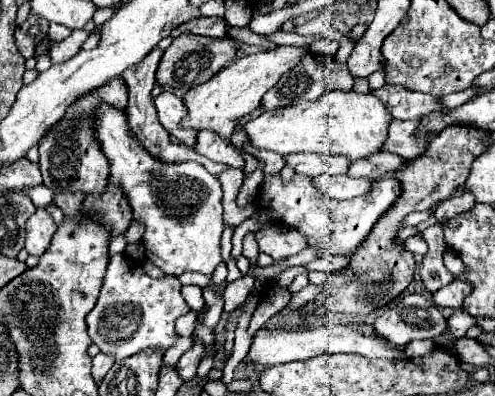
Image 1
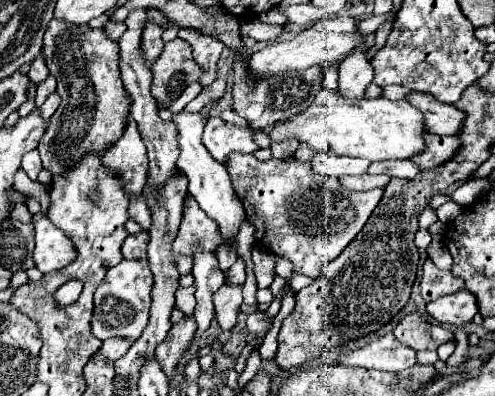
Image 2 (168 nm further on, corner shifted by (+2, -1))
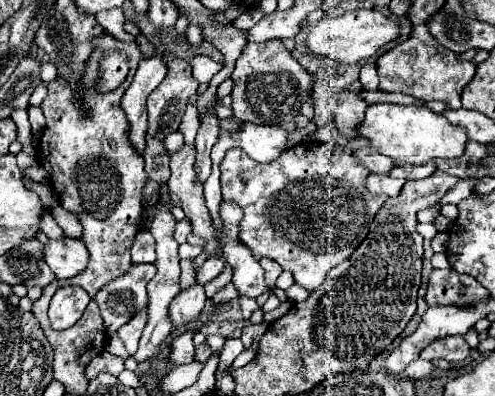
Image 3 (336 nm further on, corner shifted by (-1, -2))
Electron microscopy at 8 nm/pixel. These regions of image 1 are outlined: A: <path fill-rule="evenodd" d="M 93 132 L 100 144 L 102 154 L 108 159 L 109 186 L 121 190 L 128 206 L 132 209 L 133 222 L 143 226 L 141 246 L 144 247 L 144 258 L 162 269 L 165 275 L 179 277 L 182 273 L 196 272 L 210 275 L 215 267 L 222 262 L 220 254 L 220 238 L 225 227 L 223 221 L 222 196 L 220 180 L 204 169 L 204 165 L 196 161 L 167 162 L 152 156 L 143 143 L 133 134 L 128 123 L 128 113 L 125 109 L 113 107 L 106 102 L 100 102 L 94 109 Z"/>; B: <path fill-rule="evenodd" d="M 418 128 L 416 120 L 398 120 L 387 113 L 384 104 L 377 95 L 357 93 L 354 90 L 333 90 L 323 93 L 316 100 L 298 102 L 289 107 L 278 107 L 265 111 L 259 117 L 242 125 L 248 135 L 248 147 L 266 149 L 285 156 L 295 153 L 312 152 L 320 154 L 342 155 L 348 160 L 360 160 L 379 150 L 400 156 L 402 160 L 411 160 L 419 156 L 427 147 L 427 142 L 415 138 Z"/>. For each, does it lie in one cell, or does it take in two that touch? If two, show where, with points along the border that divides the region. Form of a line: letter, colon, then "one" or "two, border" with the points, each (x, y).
A: one
B: two, border (393, 118), (388, 123), (383, 142), (380, 145), (381, 149)

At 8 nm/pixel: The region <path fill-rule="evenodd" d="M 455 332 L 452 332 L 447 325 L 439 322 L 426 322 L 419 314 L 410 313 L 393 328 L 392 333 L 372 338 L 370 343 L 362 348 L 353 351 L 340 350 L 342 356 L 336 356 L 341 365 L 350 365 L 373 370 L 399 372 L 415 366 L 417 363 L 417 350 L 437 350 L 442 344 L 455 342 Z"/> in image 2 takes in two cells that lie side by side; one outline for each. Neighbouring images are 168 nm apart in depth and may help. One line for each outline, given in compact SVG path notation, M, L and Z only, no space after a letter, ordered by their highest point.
M410 313L392 330L393 336L411 350L437 350L442 344L455 342L455 332L439 322L426 322L419 314Z
M386 333L384 336L372 338L370 343L353 351L340 350L336 360L341 365L350 365L373 370L399 372L415 366L417 352L405 346L401 340Z

